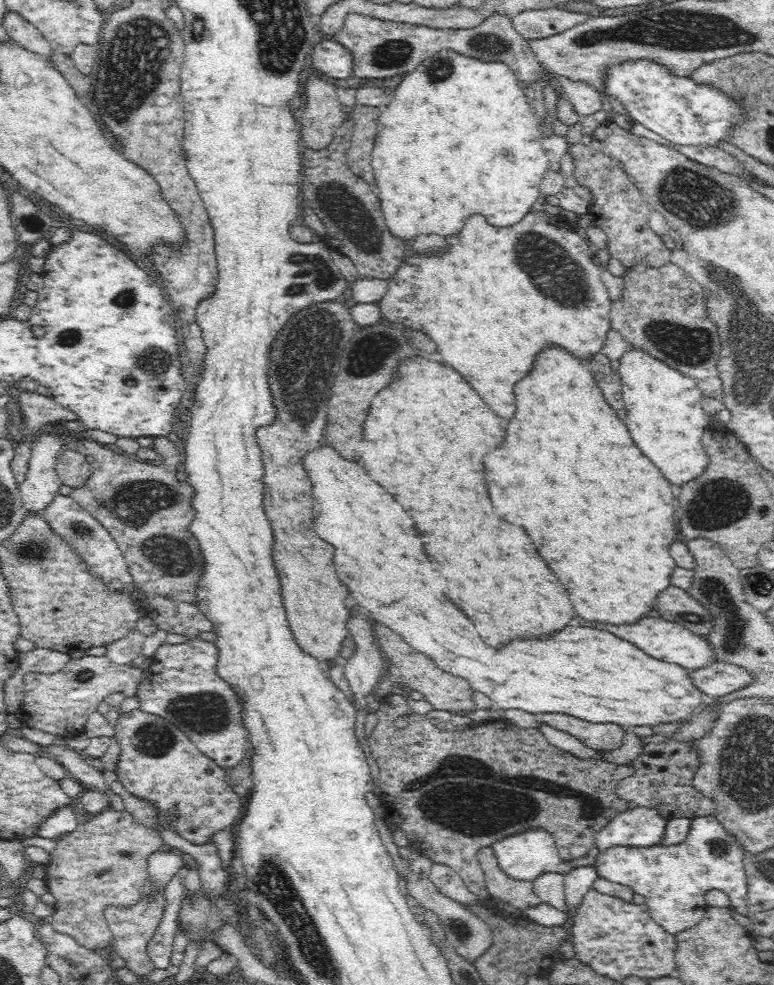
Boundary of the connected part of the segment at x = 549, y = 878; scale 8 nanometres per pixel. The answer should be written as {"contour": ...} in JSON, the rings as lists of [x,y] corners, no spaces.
{"contour":[[[544,873],[531,883],[542,907],[554,909],[559,914],[566,912],[567,902],[565,901],[563,874]]]}

